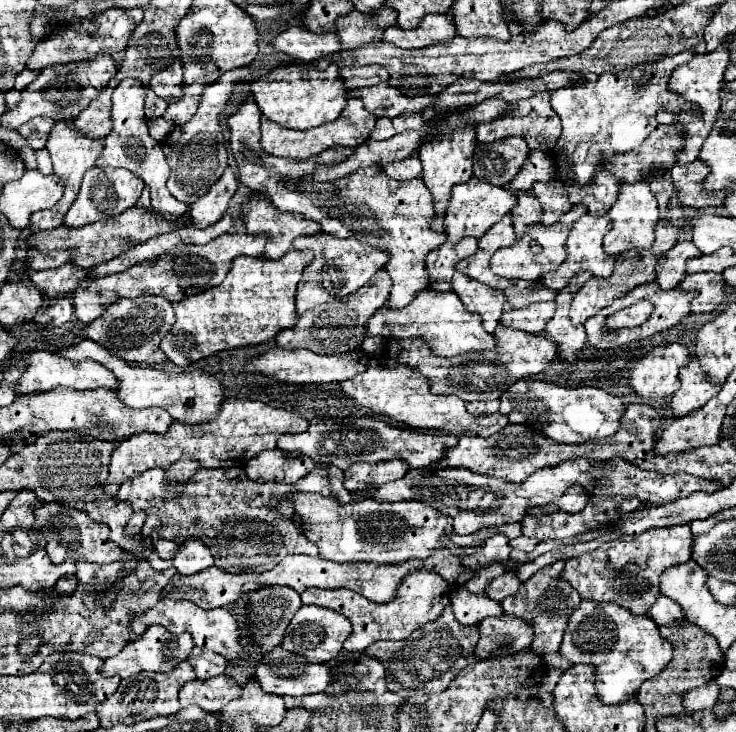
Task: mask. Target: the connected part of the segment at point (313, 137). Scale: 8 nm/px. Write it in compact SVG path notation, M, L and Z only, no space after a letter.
M350 98L337 120L313 129L307 129L307 131L287 129L287 127L281 127L281 125L269 121L267 117L261 117L261 145L267 153L271 153L275 157L305 161L305 159L311 159L315 155L319 155L321 151L337 147L337 145L357 147L357 145L365 143L369 139L373 127L375 127L375 121L377 121L377 117L371 111L365 109L361 99Z

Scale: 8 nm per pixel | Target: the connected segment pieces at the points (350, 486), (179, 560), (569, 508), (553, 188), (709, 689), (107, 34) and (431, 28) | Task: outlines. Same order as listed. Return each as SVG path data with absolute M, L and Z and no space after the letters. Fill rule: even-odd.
M391 459L391 461L379 461L379 463L355 463L345 471L345 489L355 491L359 483L375 483L383 485L395 479L401 479L405 475L405 461L403 459Z
M189 537L179 545L179 549L173 555L173 565L181 575L189 573L199 573L201 569L207 569L213 565L211 551L199 537Z
M579 485L577 487L571 487L563 497L557 499L557 511L567 511L567 513L579 513L583 511L583 507L587 505L589 501L589 495L585 493L585 489L581 489Z
M559 179L533 185L533 193L539 199L539 203L545 207L543 211L545 225L553 225L563 213L567 213L573 207L567 199L567 189Z
M709 681L707 685L685 691L683 705L685 705L687 713L695 713L701 709L711 709L715 705L717 697L719 697L719 687L715 681Z
M109 9L99 17L93 17L89 21L83 21L73 27L59 29L57 33L49 35L47 39L39 41L35 45L33 55L27 61L27 67L33 71L41 71L47 65L65 65L65 63L77 63L77 61L91 61L97 55L113 55L117 51L123 51L129 43L129 37L133 29L141 23L143 11L141 9Z
M425 15L421 27L403 31L399 27L389 27L383 31L383 41L393 43L401 49L421 49L435 43L445 43L455 37L455 25L449 15Z

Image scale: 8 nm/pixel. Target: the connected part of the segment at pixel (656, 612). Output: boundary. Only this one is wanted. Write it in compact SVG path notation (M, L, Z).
M659 595L657 601L651 605L649 609L649 617L661 627L661 625L667 625L667 623L673 623L673 621L683 621L683 613L681 613L681 607L667 599L665 595Z

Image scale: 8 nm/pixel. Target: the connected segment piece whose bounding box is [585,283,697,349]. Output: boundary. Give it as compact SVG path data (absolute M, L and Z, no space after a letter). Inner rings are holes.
M657 283L639 285L639 287L635 287L631 293L627 293L625 297L621 297L621 299L613 301L609 307L605 307L605 309L595 317L595 319L589 319L585 327L587 327L587 333L589 333L589 337L591 337L593 333L597 333L597 331L593 331L591 323L599 323L599 321L603 323L603 321L605 321L605 317L609 317L609 315L617 313L617 311L619 311L619 309L623 309L623 307L629 307L629 305L637 303L639 299L649 299L649 301L653 301L655 311L653 311L653 315L649 317L649 321L645 321L645 325L641 325L641 327L637 327L637 329L617 329L617 331L613 333L613 341L603 341L607 349L611 349L611 347L623 347L623 345L627 345L627 343L633 343L633 341L639 341L639 339L647 339L647 337L651 337L651 335L655 335L655 333L659 333L659 331L665 331L665 329L671 329L671 327L679 325L687 315L691 315L691 301L695 299L695 295L697 295L695 291L689 291L689 293L679 291L679 289L663 291L663 289L659 289L659 285L657 285Z

